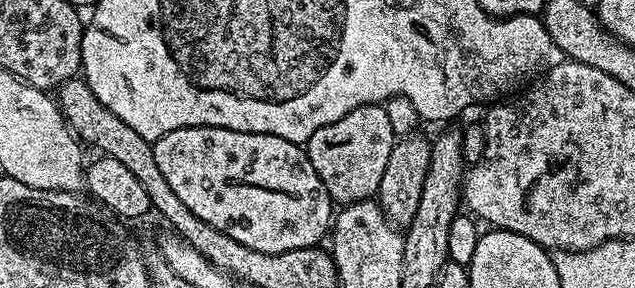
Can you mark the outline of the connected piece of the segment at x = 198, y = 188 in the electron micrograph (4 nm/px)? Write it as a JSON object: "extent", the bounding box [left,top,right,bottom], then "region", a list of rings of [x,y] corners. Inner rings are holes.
{"extent":[152,128,335,254],"region":[[[180,128],[171,130],[171,134],[163,134],[157,140],[152,141],[153,153],[155,154],[155,166],[159,166],[163,178],[167,178],[167,183],[171,185],[171,190],[181,201],[191,214],[203,218],[207,226],[215,226],[215,230],[223,230],[223,234],[228,234],[230,238],[235,238],[235,242],[243,242],[251,250],[259,250],[263,254],[279,254],[287,250],[299,250],[300,248],[312,248],[322,243],[321,239],[326,239],[331,228],[331,221],[335,215],[335,205],[333,199],[327,194],[327,186],[319,182],[319,174],[315,174],[315,166],[311,166],[309,156],[305,153],[304,147],[300,144],[287,142],[283,136],[272,136],[271,134],[255,134],[254,132],[240,132],[239,130],[227,130],[226,128]]]}

